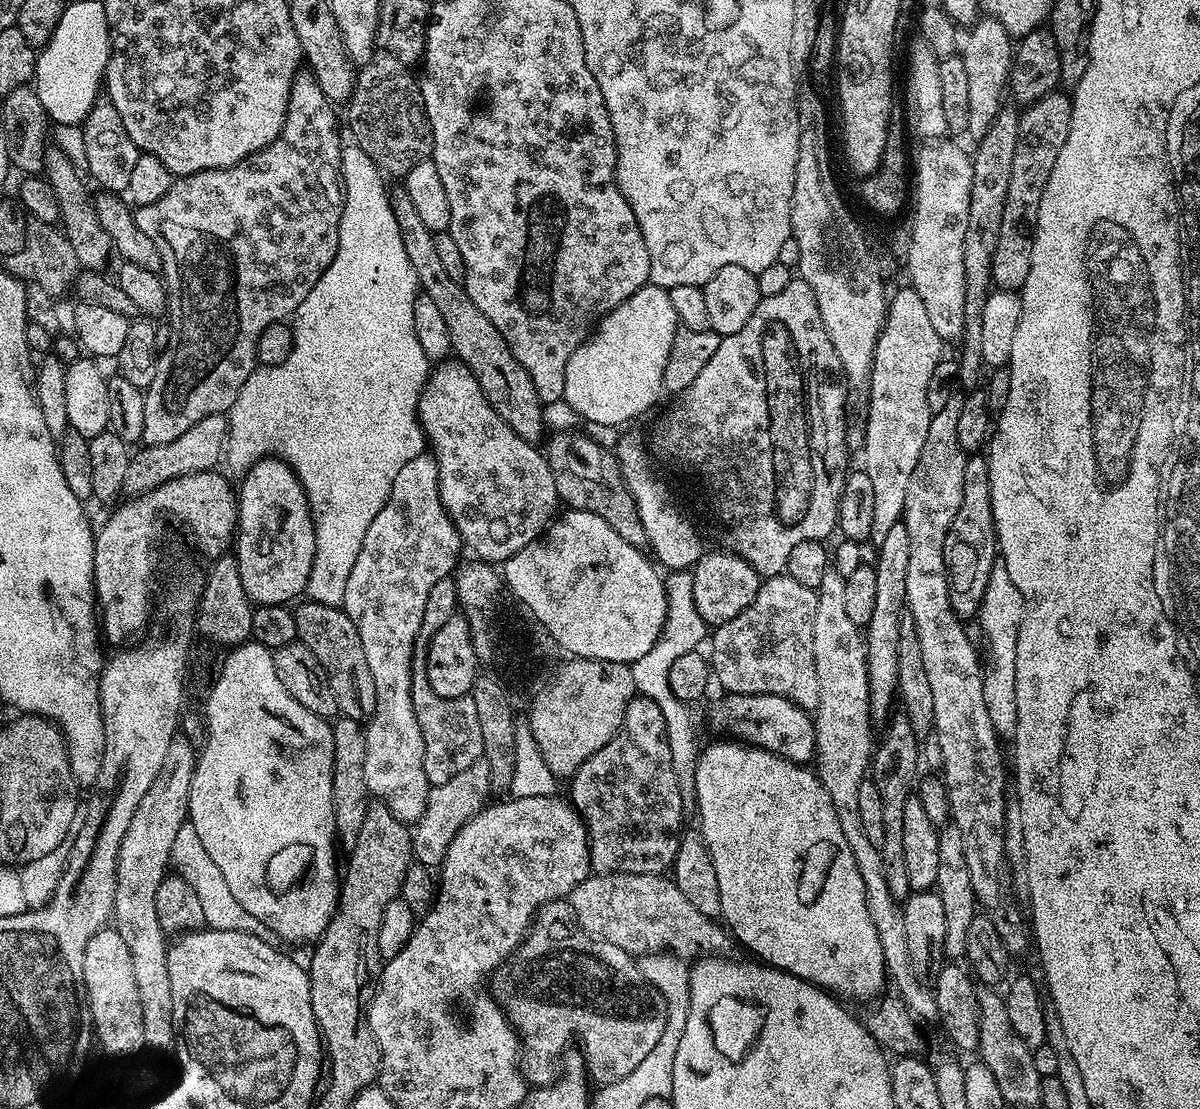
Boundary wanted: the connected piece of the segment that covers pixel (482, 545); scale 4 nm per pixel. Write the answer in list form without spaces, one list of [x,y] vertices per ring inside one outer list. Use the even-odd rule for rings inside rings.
[[[455,358],[437,363],[420,391],[416,414],[420,417],[430,455],[436,459],[438,466],[442,506],[454,522],[461,541],[467,547],[469,544],[480,555],[477,557],[481,561],[503,562],[537,540],[558,512],[554,474],[550,474],[547,455],[537,445],[514,434],[514,430],[498,418],[471,370]]]

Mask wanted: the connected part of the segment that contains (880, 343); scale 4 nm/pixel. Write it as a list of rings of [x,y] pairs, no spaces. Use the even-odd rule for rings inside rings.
[[[904,286],[893,297],[889,297],[885,307],[884,324],[875,344],[875,354],[872,356],[869,388],[866,397],[868,416],[864,418],[864,455],[863,471],[866,471],[873,485],[874,513],[873,525],[869,539],[878,546],[882,538],[896,523],[901,521],[904,512],[906,489],[910,484],[910,476],[917,466],[921,456],[922,446],[925,445],[926,434],[929,433],[929,424],[933,413],[929,410],[928,390],[932,372],[941,361],[944,341],[937,331],[929,325],[926,308],[915,290]]]

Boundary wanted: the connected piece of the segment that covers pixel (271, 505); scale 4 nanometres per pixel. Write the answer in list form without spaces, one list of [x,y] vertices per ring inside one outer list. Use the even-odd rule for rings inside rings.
[[[275,455],[259,460],[250,471],[243,473],[241,480],[244,481],[238,484],[240,522],[234,537],[234,555],[238,562],[238,574],[242,574],[242,586],[246,586],[246,594],[253,605],[287,605],[305,595],[310,570],[314,566],[316,523],[312,521],[304,488],[294,469]]]

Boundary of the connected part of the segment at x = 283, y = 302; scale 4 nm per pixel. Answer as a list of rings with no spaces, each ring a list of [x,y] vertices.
[[[301,70],[296,73],[292,83],[286,122],[282,126],[280,136],[273,144],[250,154],[242,162],[229,168],[206,170],[173,179],[170,190],[166,190],[166,194],[162,194],[158,202],[139,205],[133,211],[132,217],[134,222],[138,222],[138,230],[148,235],[154,241],[154,246],[158,246],[158,254],[162,254],[162,275],[164,284],[168,287],[166,321],[168,320],[169,326],[172,327],[172,333],[166,336],[166,347],[158,358],[158,370],[154,370],[154,382],[150,382],[144,394],[146,419],[142,421],[140,440],[145,445],[174,442],[174,438],[186,434],[186,430],[190,430],[194,422],[202,422],[202,418],[210,418],[210,414],[227,413],[228,409],[234,406],[234,398],[238,398],[238,390],[242,390],[246,378],[250,378],[250,374],[258,366],[256,347],[258,338],[262,338],[262,330],[291,317],[298,305],[306,298],[306,294],[314,290],[318,278],[322,278],[330,262],[334,262],[334,254],[338,254],[338,230],[344,209],[344,186],[340,178],[342,124],[341,121],[340,124],[336,121],[335,111],[337,112],[337,109],[332,101],[326,98],[326,94],[322,94],[322,86],[318,86],[312,73]]]

